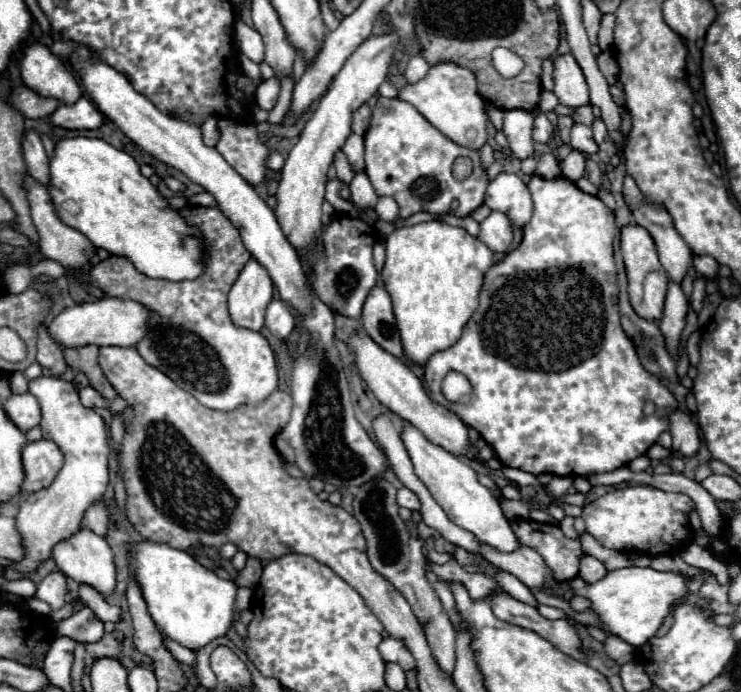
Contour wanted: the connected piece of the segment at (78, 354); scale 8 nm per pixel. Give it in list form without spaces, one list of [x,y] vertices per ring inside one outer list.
[[[80,346],[80,348],[62,348],[66,364],[72,372],[82,372],[88,378],[88,384],[100,392],[100,396],[114,400],[118,394],[112,384],[106,380],[102,368],[98,366],[98,346]]]

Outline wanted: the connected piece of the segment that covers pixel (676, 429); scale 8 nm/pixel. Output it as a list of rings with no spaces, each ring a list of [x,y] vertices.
[[[674,408],[668,414],[668,422],[670,422],[670,434],[672,434],[672,450],[684,456],[696,454],[700,446],[700,434],[690,414],[686,414],[680,408]]]

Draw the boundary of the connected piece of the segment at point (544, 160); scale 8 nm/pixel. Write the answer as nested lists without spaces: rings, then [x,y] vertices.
[[[542,154],[542,156],[538,156],[536,174],[542,176],[542,178],[546,178],[546,180],[554,180],[554,178],[562,176],[562,170],[560,170],[558,160],[552,154]]]

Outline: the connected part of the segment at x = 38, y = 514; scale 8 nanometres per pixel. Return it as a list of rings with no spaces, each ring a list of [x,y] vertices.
[[[38,376],[28,384],[30,394],[34,394],[42,406],[42,438],[56,442],[64,454],[64,466],[58,472],[52,486],[26,496],[20,512],[16,516],[18,534],[22,534],[22,546],[26,546],[26,558],[22,562],[10,562],[10,566],[20,574],[34,572],[52,554],[54,542],[70,538],[74,530],[80,530],[82,514],[100,502],[108,486],[108,436],[104,420],[92,410],[80,404],[78,392],[66,380],[54,376]]]

